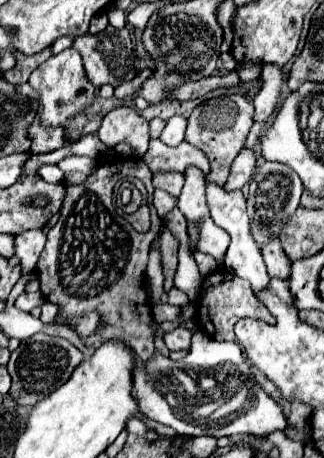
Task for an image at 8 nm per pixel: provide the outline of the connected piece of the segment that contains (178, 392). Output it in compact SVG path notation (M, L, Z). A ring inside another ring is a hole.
M202 332L192 336L192 350L180 362L172 362L168 356L154 356L148 362L136 362L132 372L132 398L138 402L140 412L148 420L170 426L176 434L190 438L222 438L236 434L268 438L272 432L284 432L288 428L282 406L258 386L240 346L236 342L218 342ZM212 366L228 366L224 372L214 370L214 402L194 384L196 380L192 380L192 376L210 372ZM236 408L240 414L236 414Z

